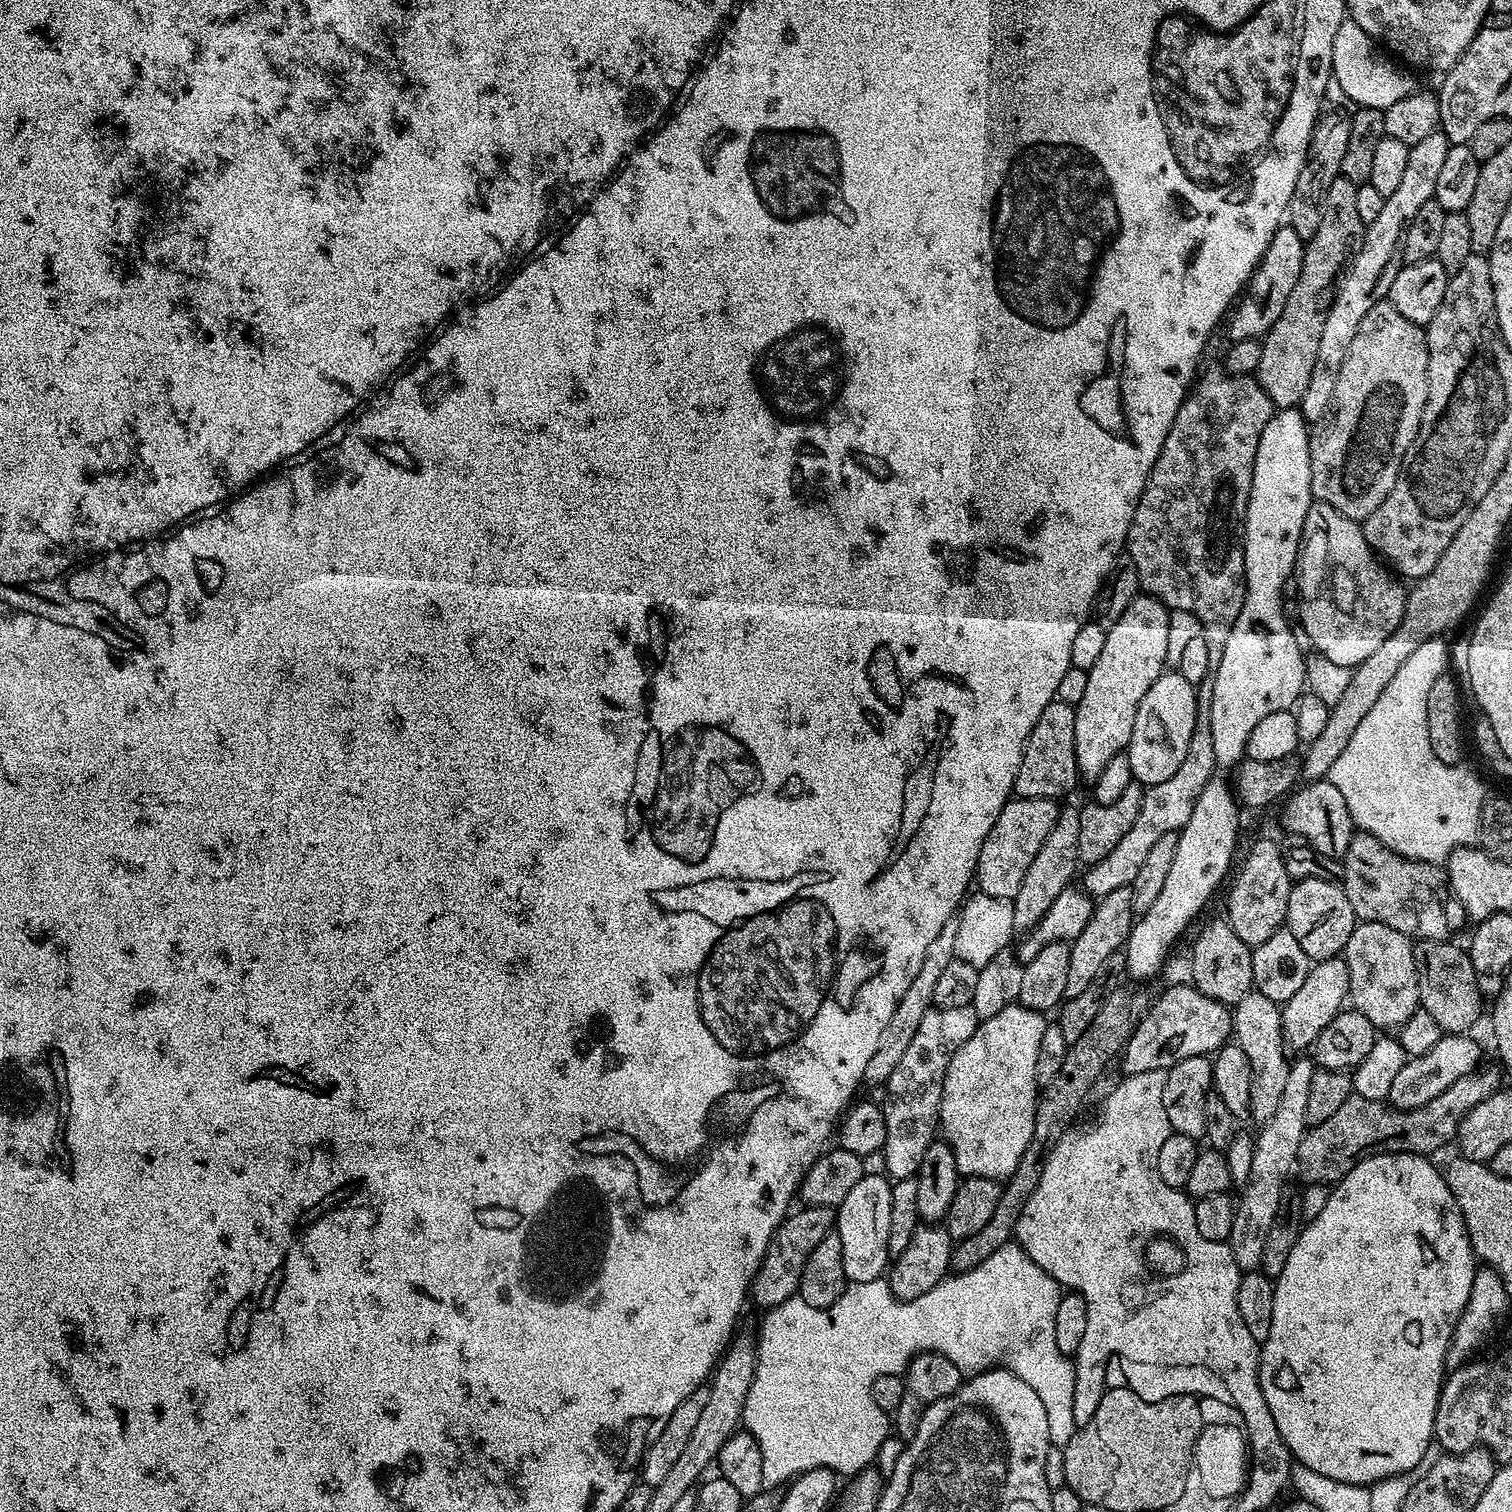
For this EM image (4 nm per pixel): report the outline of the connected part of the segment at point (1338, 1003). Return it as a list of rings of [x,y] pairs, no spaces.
[[[1342,958],[1331,960],[1317,960],[1311,965],[1306,974],[1306,982],[1302,982],[1300,989],[1283,1005],[1280,1017],[1284,1026],[1284,1043],[1289,1049],[1311,1049],[1316,1043],[1318,1034],[1330,1026],[1330,1022],[1345,1007],[1348,1000],[1350,974],[1346,962]]]

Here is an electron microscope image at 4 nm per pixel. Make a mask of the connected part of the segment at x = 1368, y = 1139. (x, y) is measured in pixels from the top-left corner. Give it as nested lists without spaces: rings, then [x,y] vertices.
[[[1499,1067],[1496,1068],[1477,1068],[1476,1071],[1466,1074],[1466,1078],[1458,1078],[1458,1082],[1450,1086],[1450,1090],[1426,1102],[1426,1106],[1409,1112],[1402,1112],[1398,1108],[1389,1107],[1387,1103],[1367,1100],[1353,1094],[1349,1100],[1342,1102],[1341,1108],[1332,1117],[1326,1118],[1326,1122],[1313,1124],[1305,1131],[1298,1146],[1298,1176],[1300,1172],[1305,1185],[1332,1186],[1346,1174],[1350,1174],[1357,1162],[1373,1155],[1377,1149],[1380,1152],[1433,1154],[1432,1152],[1438,1151],[1443,1144],[1448,1144],[1451,1140],[1453,1143],[1465,1114],[1474,1110],[1478,1102],[1490,1098],[1490,1094],[1500,1091],[1502,1072]]]

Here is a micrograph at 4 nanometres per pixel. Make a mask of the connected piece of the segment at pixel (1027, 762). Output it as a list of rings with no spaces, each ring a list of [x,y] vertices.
[[[1055,699],[1042,710],[1030,738],[1024,744],[1022,762],[1014,778],[1014,792],[1017,797],[1046,798],[1059,801],[1080,780],[1078,762],[1074,754],[1074,718],[1076,709],[1071,704]]]

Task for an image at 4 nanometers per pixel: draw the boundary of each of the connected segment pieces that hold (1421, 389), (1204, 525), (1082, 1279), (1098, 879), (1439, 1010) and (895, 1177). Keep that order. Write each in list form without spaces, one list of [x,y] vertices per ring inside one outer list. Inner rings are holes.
[[[1387,299],[1378,301],[1374,306],[1370,306],[1366,318],[1362,318],[1358,326],[1358,334],[1354,334],[1354,339],[1350,342],[1350,350],[1346,350],[1346,358],[1342,358],[1342,366],[1338,370],[1338,383],[1334,386],[1334,398],[1330,398],[1330,406],[1326,410],[1324,417],[1318,423],[1311,425],[1308,445],[1310,446],[1310,486],[1312,495],[1321,504],[1334,506],[1338,514],[1357,522],[1363,522],[1367,516],[1374,514],[1378,506],[1394,490],[1394,482],[1400,473],[1400,467],[1404,461],[1404,456],[1410,450],[1414,438],[1420,429],[1422,422],[1422,410],[1426,410],[1426,398],[1428,397],[1428,334],[1421,325],[1410,322],[1410,318],[1402,318],[1398,310],[1388,303]]]
[[[1227,370],[1208,372],[1204,377],[1191,385],[1190,391],[1184,397],[1182,406],[1170,426],[1170,434],[1166,434],[1166,442],[1154,462],[1148,475],[1146,486],[1142,490],[1142,498],[1134,510],[1134,518],[1130,522],[1128,539],[1126,541],[1126,554],[1134,562],[1138,570],[1138,582],[1147,595],[1158,598],[1167,608],[1174,612],[1194,614],[1199,622],[1202,635],[1207,639],[1207,653],[1209,655],[1209,673],[1215,674],[1218,662],[1222,662],[1222,650],[1226,650],[1226,641],[1230,638],[1230,630],[1234,630],[1234,622],[1238,622],[1238,614],[1242,614],[1244,605],[1244,519],[1250,498],[1250,486],[1254,478],[1254,462],[1258,454],[1258,442],[1262,438],[1262,430],[1266,430],[1266,422],[1274,415],[1272,399],[1262,390],[1252,374],[1233,374]]]
[[[1163,1068],[1146,1070],[1146,1074],[1124,1076],[1121,1079],[1121,1084],[1105,1098],[1104,1113],[1101,1114],[1100,1120],[1086,1125],[1085,1128],[1073,1127],[1072,1131],[1062,1134],[1058,1146],[1054,1146],[1054,1150],[1046,1162],[1046,1170],[1042,1170],[1042,1182],[1038,1182],[1038,1190],[1034,1190],[1034,1194],[1030,1194],[1030,1202],[1026,1202],[1026,1206],[1016,1223],[1014,1240],[1015,1243],[1019,1244],[1020,1249],[1039,1268],[1046,1270],[1046,1274],[1054,1277],[1059,1282],[1061,1289],[1080,1295],[1088,1307],[1086,1310],[1086,1334],[1083,1335],[1081,1345],[1078,1346],[1074,1355],[1076,1370],[1074,1422],[1077,1426],[1088,1424],[1094,1418],[1094,1410],[1098,1410],[1100,1400],[1106,1391],[1106,1385],[1109,1383],[1109,1381],[1107,1382],[1108,1366],[1113,1363],[1111,1354],[1146,1352],[1146,1344],[1150,1340],[1154,1342],[1156,1330],[1160,1330],[1158,1336],[1164,1334],[1166,1320],[1174,1320],[1174,1304],[1176,1304],[1176,1308],[1178,1308],[1178,1304],[1194,1304],[1196,1298],[1204,1300],[1204,1304],[1208,1304],[1208,1298],[1212,1298],[1212,1302],[1216,1300],[1216,1302],[1224,1304],[1224,1302],[1232,1302],[1232,1298],[1238,1298],[1242,1269],[1238,1266],[1238,1262],[1234,1262],[1232,1247],[1223,1240],[1202,1238],[1202,1233],[1198,1230],[1198,1222],[1194,1222],[1196,1205],[1193,1197],[1189,1196],[1187,1191],[1166,1186],[1166,1182],[1162,1182],[1162,1174],[1158,1174],[1158,1153],[1162,1151],[1162,1145],[1166,1143],[1166,1138],[1170,1138],[1173,1134],[1170,1118],[1166,1118],[1166,1105],[1162,1103],[1162,1090],[1166,1090],[1167,1077],[1167,1071]]]
[[[1209,674],[1202,678],[1200,684],[1196,685],[1196,721],[1194,722],[1194,734],[1190,738],[1190,750],[1186,750],[1186,758],[1178,770],[1174,770],[1174,775],[1166,778],[1166,782],[1158,782],[1151,785],[1145,791],[1142,798],[1142,810],[1138,814],[1138,819],[1134,821],[1134,826],[1102,858],[1102,862],[1091,865],[1084,876],[1083,891],[1093,898],[1099,898],[1110,894],[1110,890],[1129,887],[1134,878],[1138,878],[1138,869],[1142,867],[1142,861],[1146,859],[1146,854],[1154,847],[1154,842],[1162,838],[1162,834],[1179,832],[1190,822],[1190,814],[1194,814],[1194,804],[1206,790],[1206,786],[1214,779],[1218,772],[1218,765],[1214,758],[1214,738],[1210,735],[1210,702],[1214,702],[1214,675]]]
[[[1451,939],[1418,940],[1413,943],[1414,966],[1420,974],[1420,1007],[1438,1022],[1441,1033],[1464,1034],[1480,1016],[1480,984],[1467,951]]]
[[[935,1006],[928,1009],[922,1026],[914,1034],[902,1062],[898,1062],[894,1074],[883,1085],[882,1107],[886,1118],[886,1142],[882,1149],[883,1171],[893,1181],[911,1180],[922,1166],[922,1157],[937,1139],[942,1106],[942,1086],[946,1082],[946,1070],[950,1058],[974,1034],[978,1023],[975,1007],[958,1006],[958,1010],[946,1010]]]

